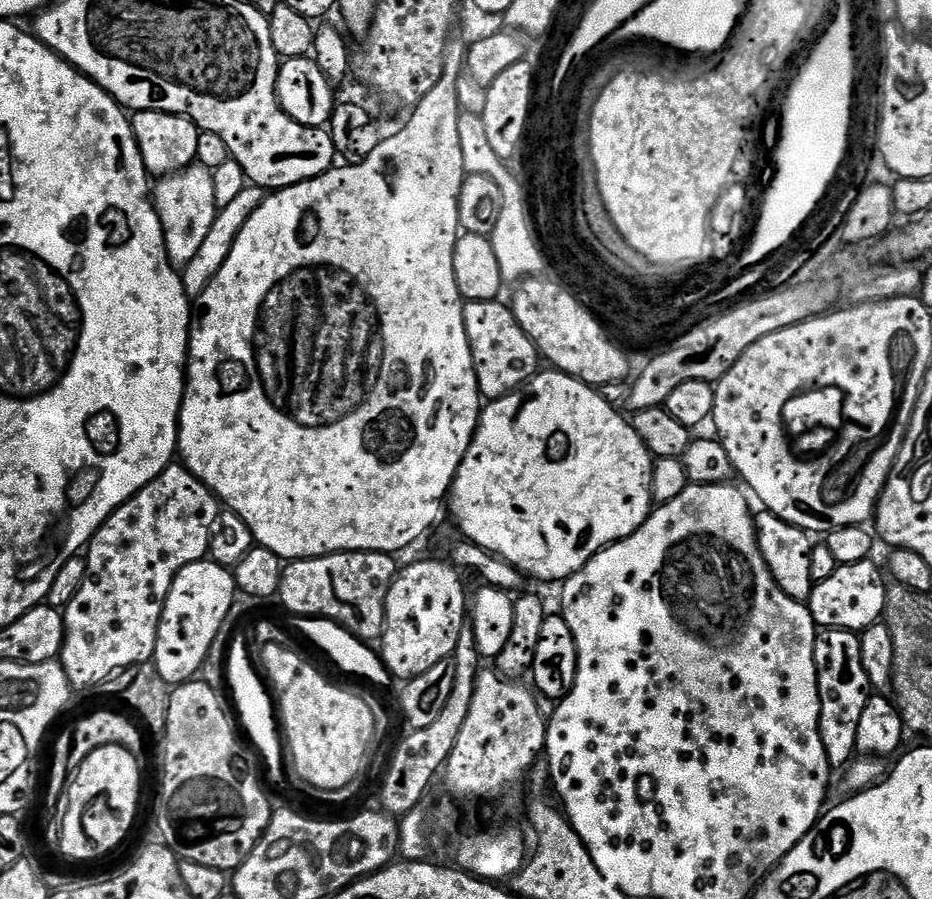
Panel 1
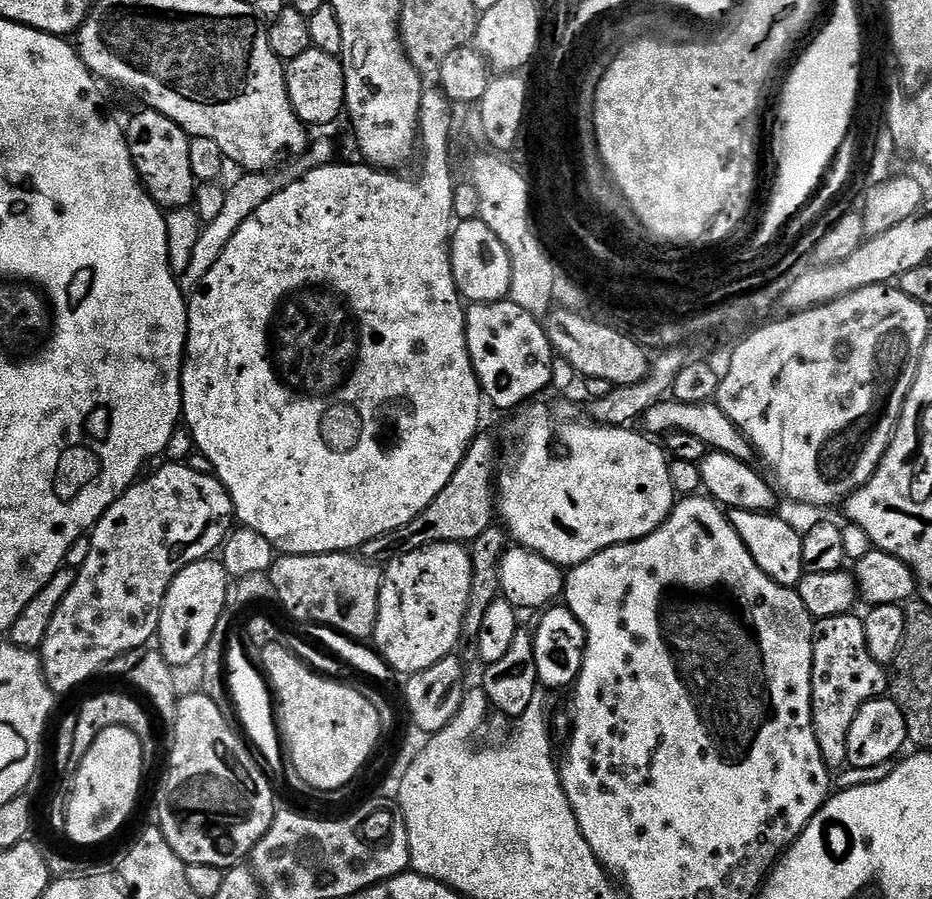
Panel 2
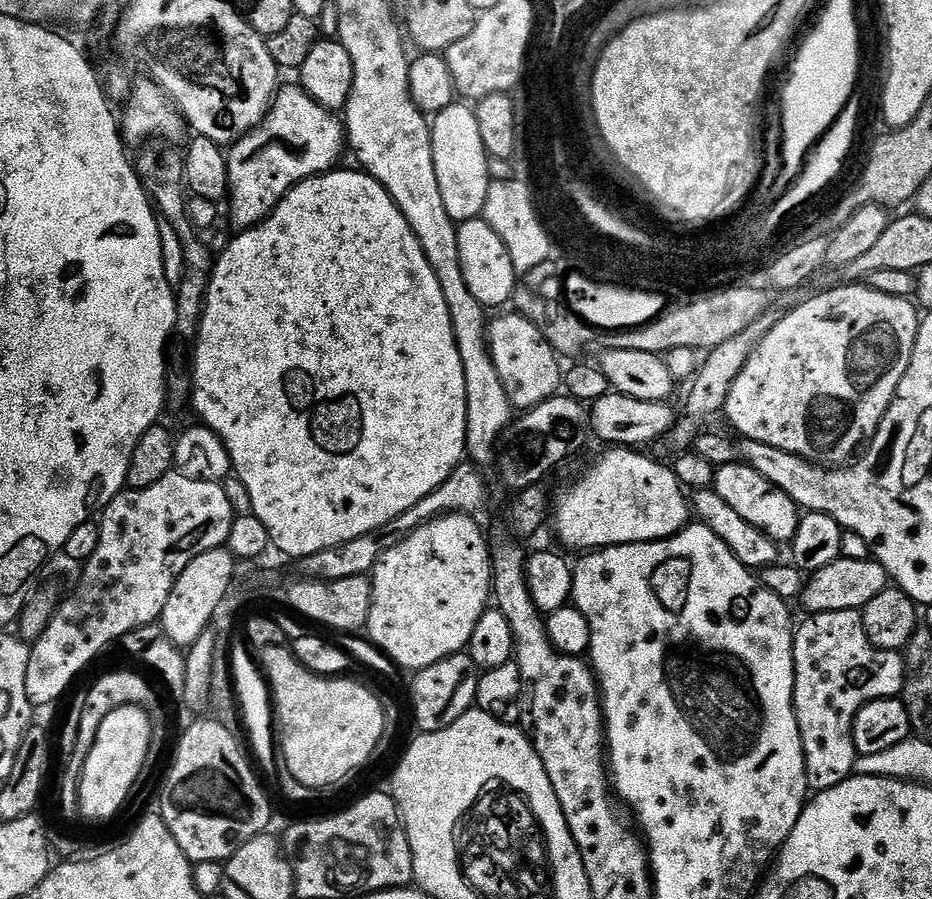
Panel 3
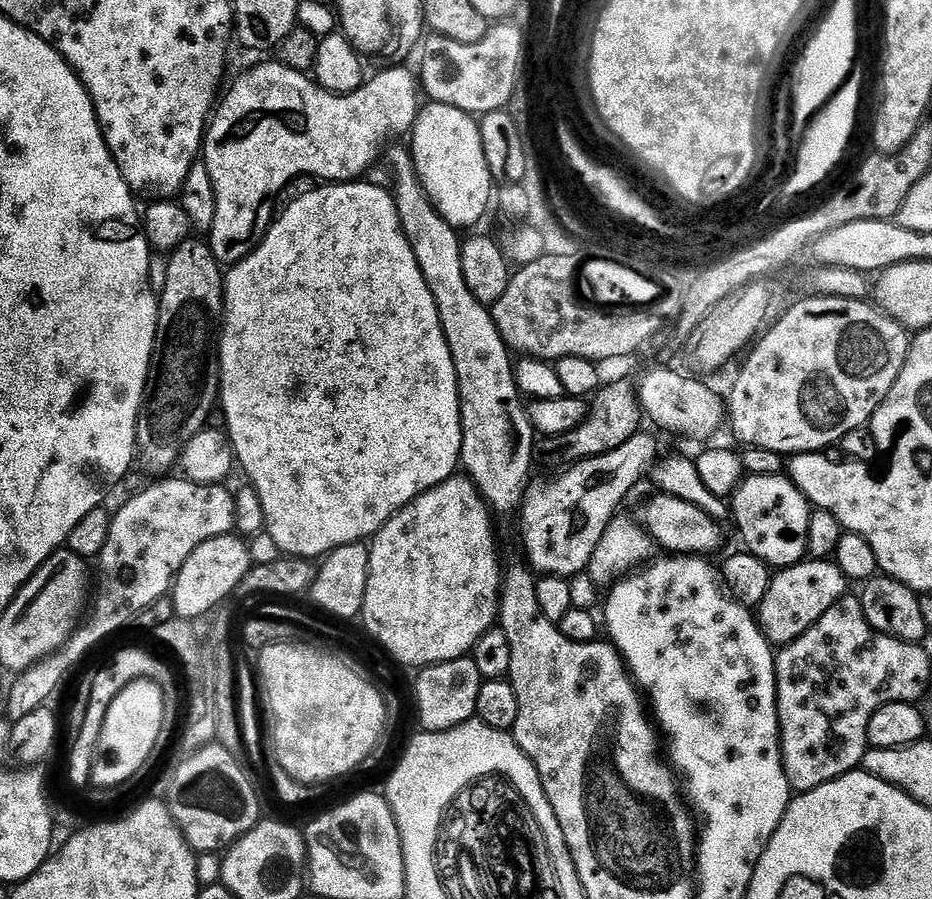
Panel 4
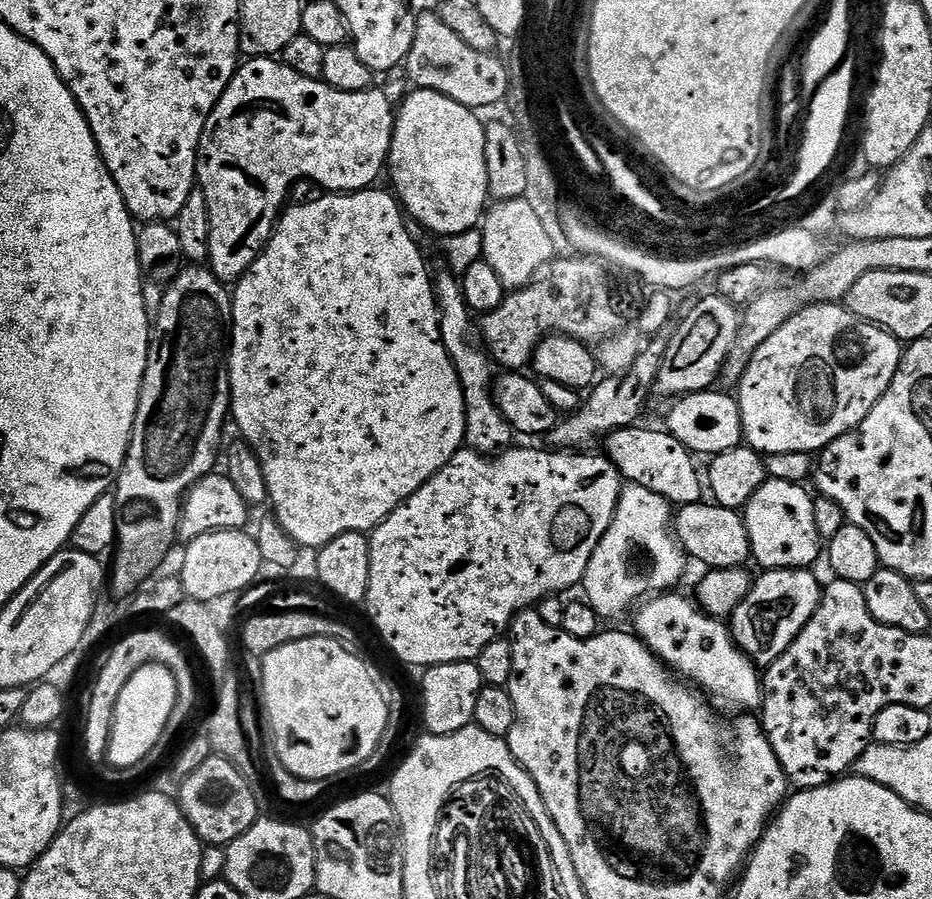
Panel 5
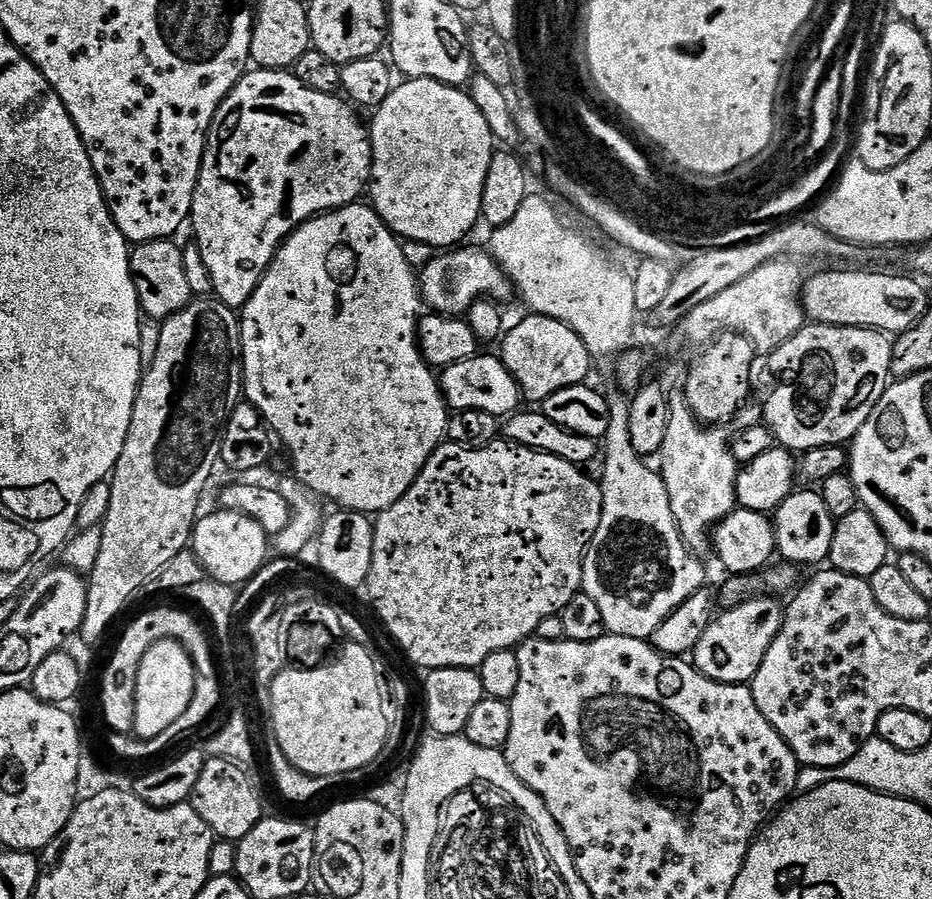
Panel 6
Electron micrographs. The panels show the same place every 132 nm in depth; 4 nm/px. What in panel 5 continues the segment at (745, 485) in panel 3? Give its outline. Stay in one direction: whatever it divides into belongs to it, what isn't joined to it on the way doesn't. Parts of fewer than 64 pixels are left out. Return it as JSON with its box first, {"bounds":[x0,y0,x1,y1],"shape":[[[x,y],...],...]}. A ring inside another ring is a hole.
{"bounds":[742,478,822,570],"shape":[[[768,478],[761,488],[749,498],[749,502],[742,509],[744,525],[750,538],[752,547],[751,559],[757,560],[764,570],[773,568],[806,568],[811,569],[812,563],[822,556],[822,539],[815,522],[815,499],[813,493],[806,490],[803,483],[791,484],[788,481],[780,481]]]}

